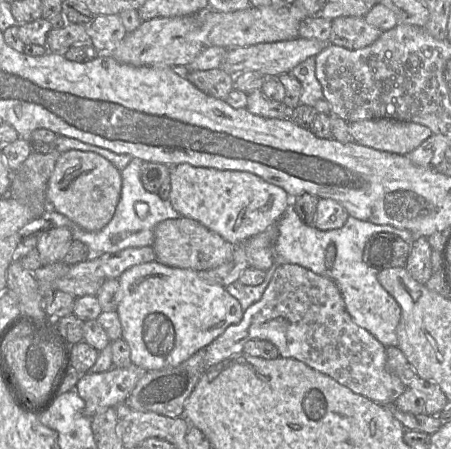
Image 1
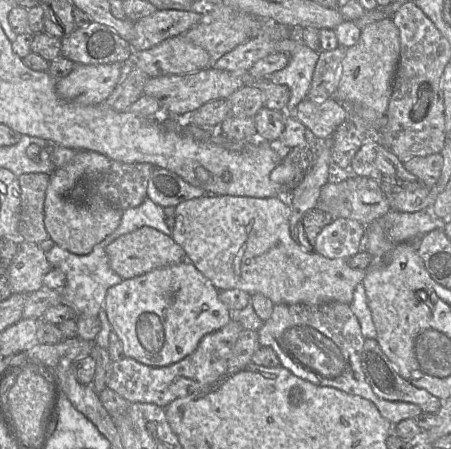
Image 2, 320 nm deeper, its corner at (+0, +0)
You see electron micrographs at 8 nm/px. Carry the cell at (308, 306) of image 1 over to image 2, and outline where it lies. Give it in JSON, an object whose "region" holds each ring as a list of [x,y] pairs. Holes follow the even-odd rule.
{"region":[[[336,301],[319,305],[274,304],[272,315],[258,330],[258,336],[261,347],[271,347],[276,352],[280,366],[315,385],[334,387],[370,400],[393,426],[422,413],[416,404],[385,400],[374,393],[361,364],[365,338],[349,304]]]}

